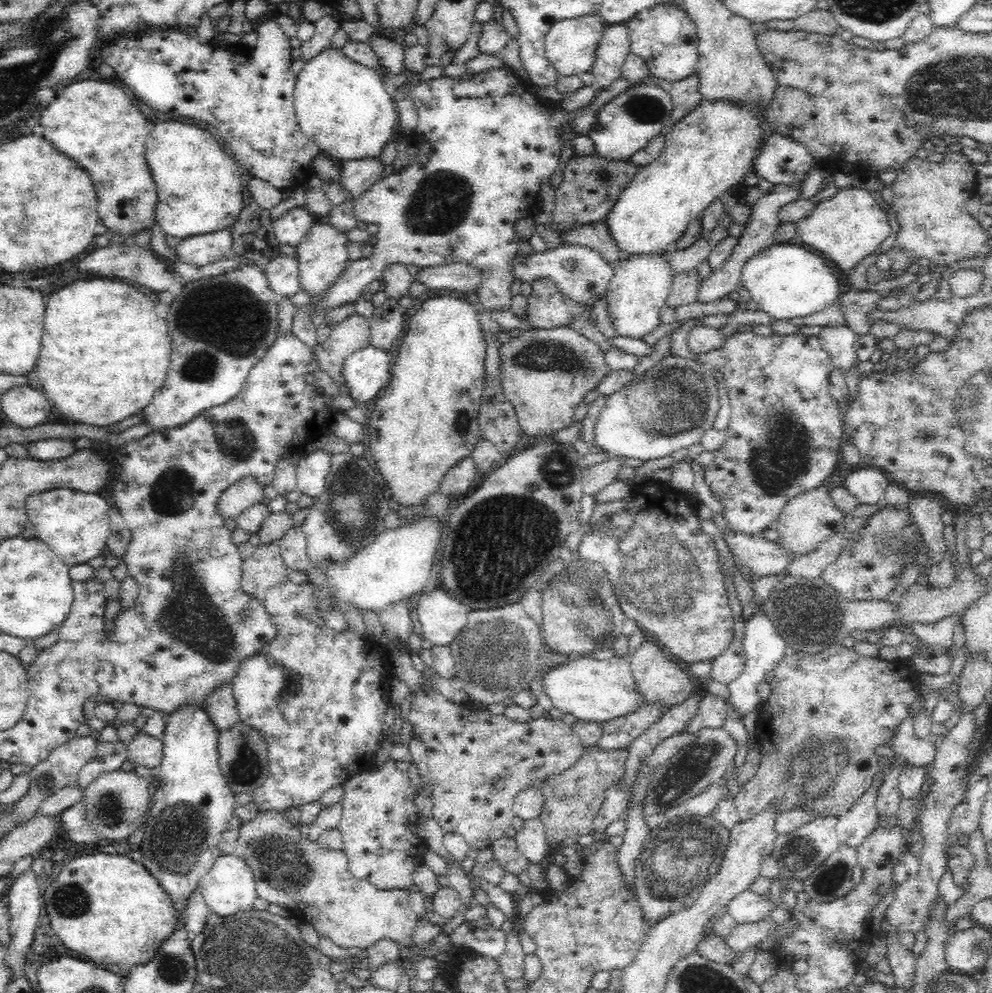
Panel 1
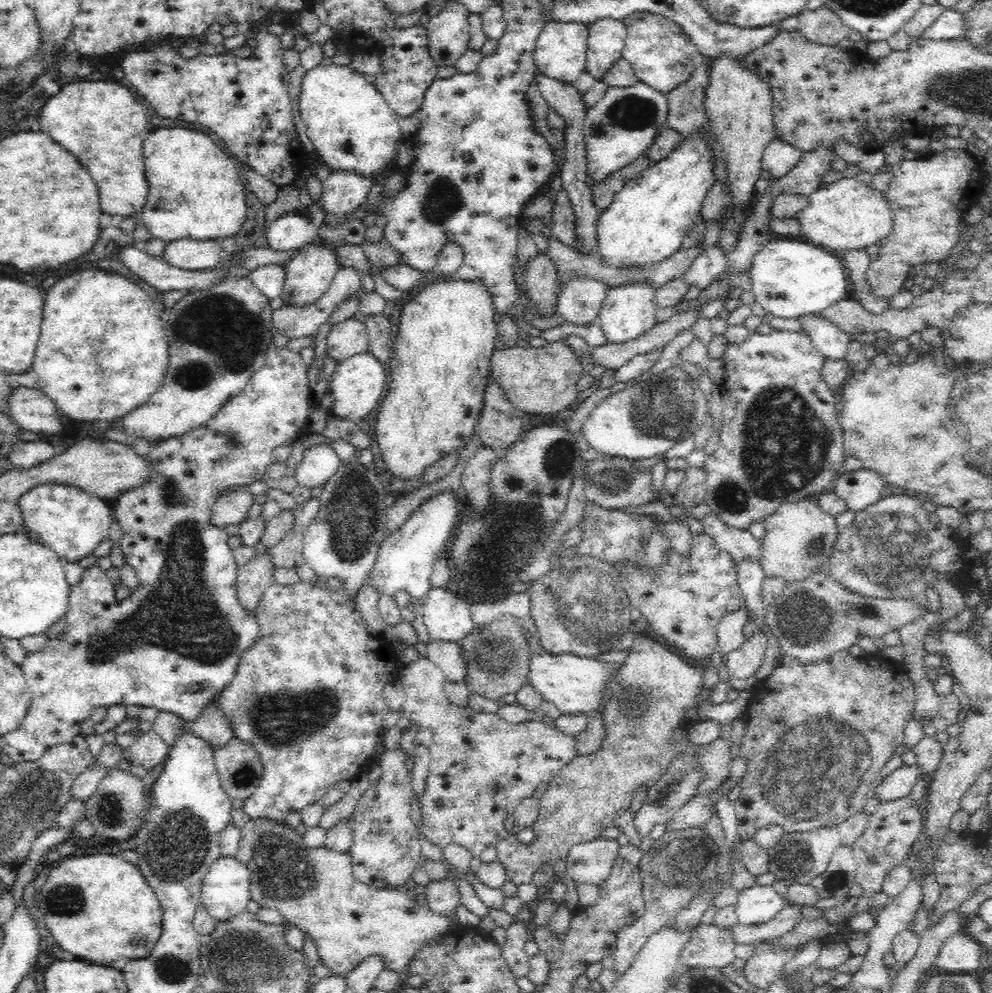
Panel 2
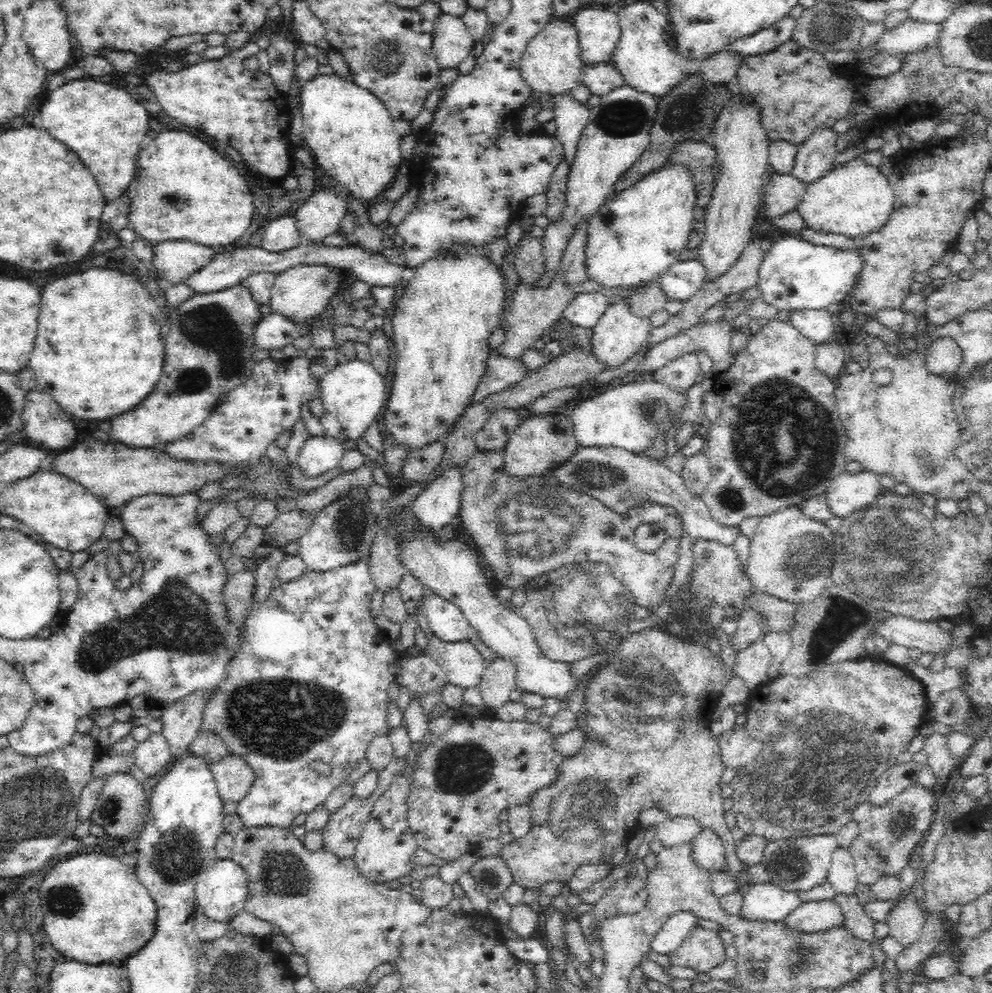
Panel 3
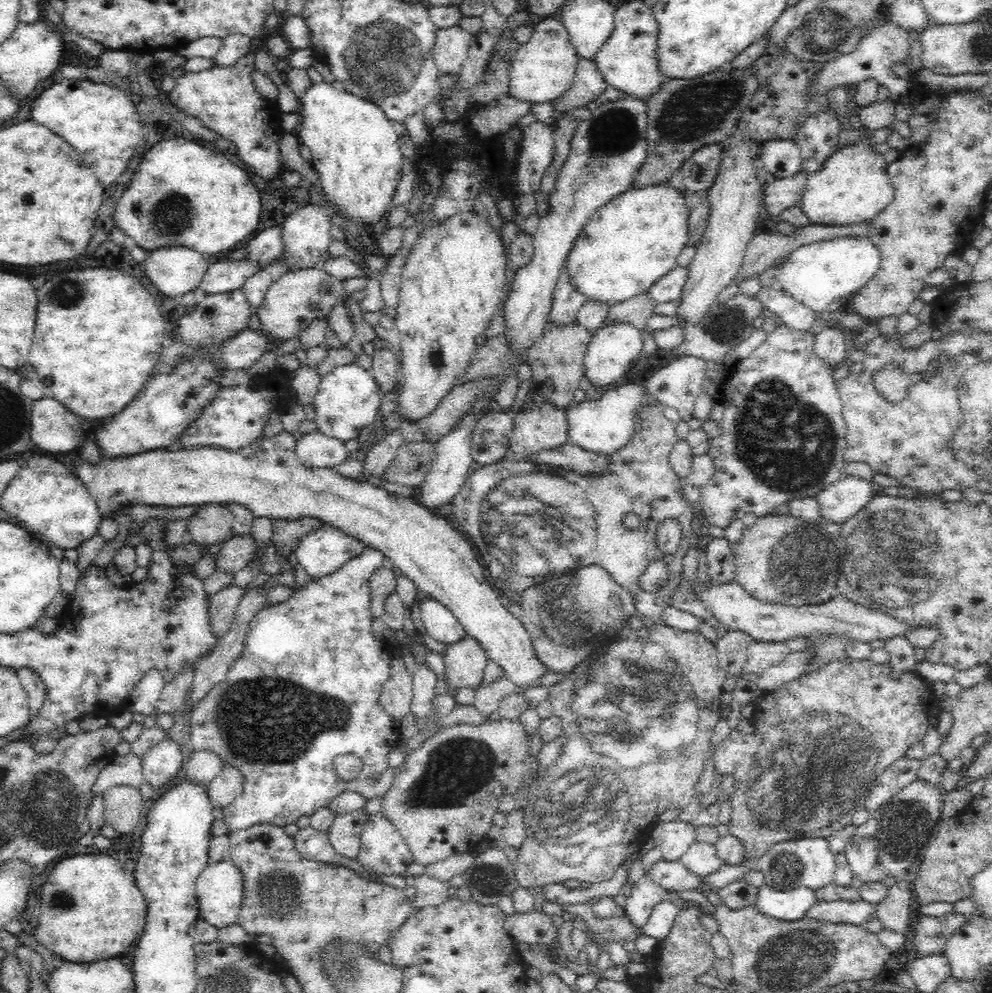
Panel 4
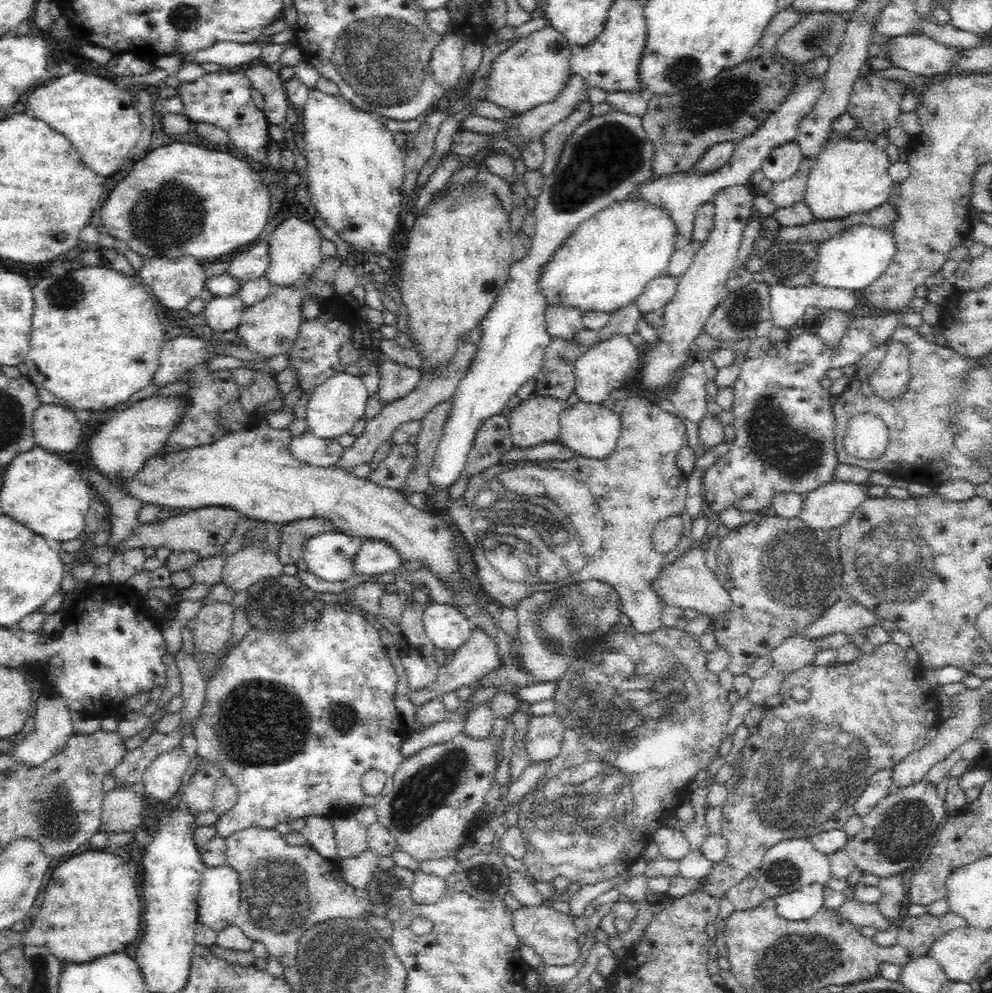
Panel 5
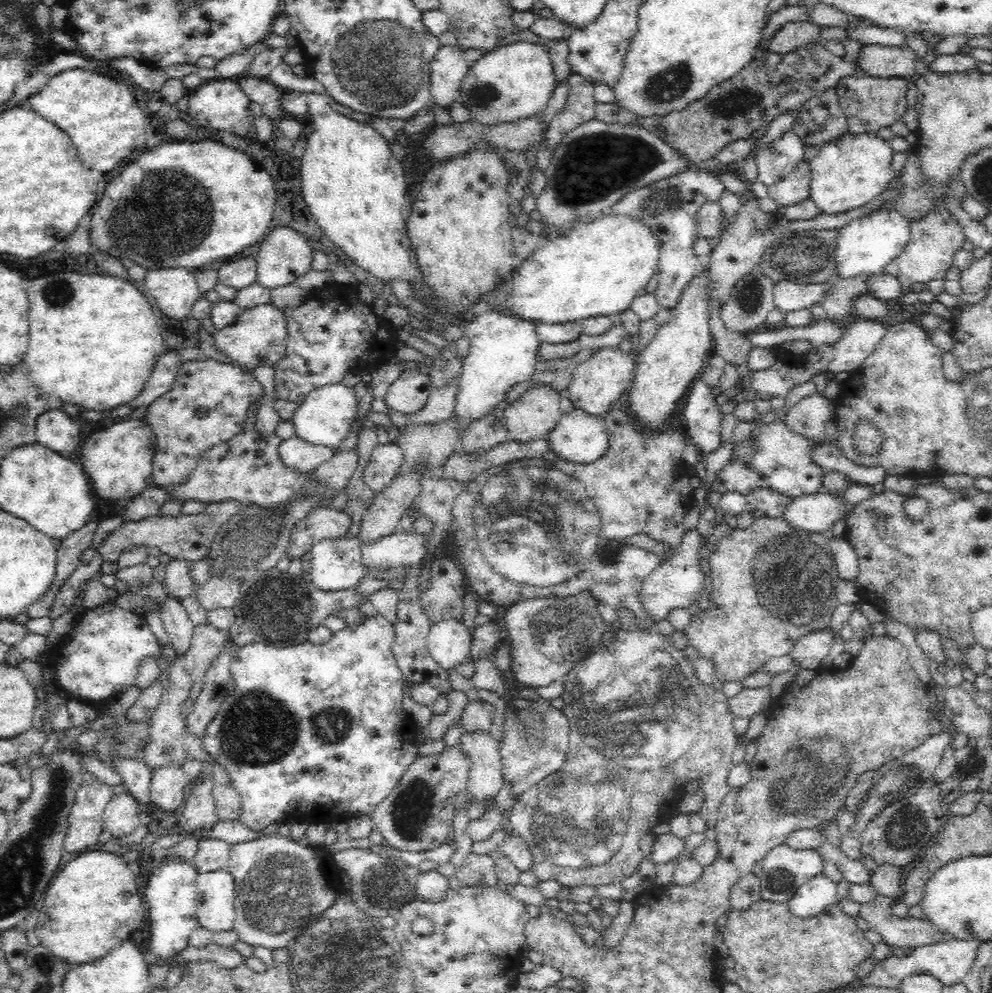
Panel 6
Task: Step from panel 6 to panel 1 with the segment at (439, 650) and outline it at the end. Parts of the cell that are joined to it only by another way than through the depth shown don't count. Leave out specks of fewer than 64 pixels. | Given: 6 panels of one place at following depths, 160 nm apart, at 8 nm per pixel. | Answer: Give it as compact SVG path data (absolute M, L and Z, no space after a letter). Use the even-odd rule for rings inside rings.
M430 588L421 592L418 608L415 610L418 612L418 618L422 627L422 638L430 640L433 646L449 646L467 623L468 608L461 602L448 596L444 590L440 592L440 588Z

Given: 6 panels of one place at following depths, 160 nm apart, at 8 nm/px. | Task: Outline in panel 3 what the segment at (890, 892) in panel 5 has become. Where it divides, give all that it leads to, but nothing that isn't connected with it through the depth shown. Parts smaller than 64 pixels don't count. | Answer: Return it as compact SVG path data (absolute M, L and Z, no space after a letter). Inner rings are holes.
M913 891L890 910L886 919L890 928L889 936L896 940L902 949L910 948L918 942L924 922L923 910L918 907Z

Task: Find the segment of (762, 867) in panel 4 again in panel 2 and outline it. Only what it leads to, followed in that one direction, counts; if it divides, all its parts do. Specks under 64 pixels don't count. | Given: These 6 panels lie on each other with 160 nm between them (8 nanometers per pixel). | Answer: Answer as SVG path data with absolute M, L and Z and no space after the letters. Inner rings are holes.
M824 825L804 832L787 832L775 846L770 847L770 873L787 887L790 884L809 885L816 876L826 871L835 851L842 845L840 831L836 825Z

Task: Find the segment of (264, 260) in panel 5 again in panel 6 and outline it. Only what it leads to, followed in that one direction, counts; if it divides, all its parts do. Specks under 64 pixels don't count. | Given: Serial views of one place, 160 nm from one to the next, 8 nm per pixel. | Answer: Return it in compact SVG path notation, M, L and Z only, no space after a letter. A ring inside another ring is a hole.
M253 254L218 265L218 280L237 289L255 283L258 278L256 255Z

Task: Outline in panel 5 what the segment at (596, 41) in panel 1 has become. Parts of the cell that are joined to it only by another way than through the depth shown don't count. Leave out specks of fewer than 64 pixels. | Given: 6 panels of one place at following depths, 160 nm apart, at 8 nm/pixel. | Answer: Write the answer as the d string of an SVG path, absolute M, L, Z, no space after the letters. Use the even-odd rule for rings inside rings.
M551 25L532 32L495 58L481 82L486 84L482 98L519 114L556 100L572 75L570 48L567 39Z

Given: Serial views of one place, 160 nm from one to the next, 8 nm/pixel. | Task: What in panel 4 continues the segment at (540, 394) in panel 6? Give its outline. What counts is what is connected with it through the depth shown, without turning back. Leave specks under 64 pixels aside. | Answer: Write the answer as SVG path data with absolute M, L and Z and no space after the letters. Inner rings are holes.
M548 401L541 406L515 412L513 418L515 422L509 439L509 449L516 454L520 454L524 461L531 460L540 452L561 448L569 443L567 438L568 422L565 411L554 407L554 404Z

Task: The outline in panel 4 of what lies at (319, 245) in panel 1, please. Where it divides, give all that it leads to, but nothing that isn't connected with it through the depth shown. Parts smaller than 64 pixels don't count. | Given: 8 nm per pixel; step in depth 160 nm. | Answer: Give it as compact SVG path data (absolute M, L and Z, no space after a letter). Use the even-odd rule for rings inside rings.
M322 266L290 269L274 281L258 306L260 329L270 333L276 343L287 341L304 332L314 320L328 316L344 296L343 280L328 274Z

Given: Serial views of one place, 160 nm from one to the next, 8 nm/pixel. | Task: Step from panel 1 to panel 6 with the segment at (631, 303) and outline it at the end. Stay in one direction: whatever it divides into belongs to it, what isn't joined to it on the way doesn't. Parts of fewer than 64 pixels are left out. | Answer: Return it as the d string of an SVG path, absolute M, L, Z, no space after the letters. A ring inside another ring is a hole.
M619 347L597 349L588 360L581 362L576 368L565 395L575 408L590 415L605 416L613 409L613 403L632 388L636 366L633 354L626 355Z

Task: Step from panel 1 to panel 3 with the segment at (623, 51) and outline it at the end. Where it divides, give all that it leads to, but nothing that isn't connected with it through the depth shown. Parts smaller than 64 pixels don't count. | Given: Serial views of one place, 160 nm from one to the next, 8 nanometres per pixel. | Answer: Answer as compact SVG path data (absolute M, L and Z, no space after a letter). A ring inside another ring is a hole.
M593 5L577 11L573 19L573 26L577 29L579 37L580 56L584 66L610 63L612 52L621 38L621 25L617 13L604 9L602 5Z

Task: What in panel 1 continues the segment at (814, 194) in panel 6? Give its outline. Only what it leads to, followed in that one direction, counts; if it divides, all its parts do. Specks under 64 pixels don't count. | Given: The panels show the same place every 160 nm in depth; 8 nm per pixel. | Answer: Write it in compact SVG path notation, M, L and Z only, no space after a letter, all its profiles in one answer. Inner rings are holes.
M848 188L814 206L808 218L796 223L800 242L820 250L832 260L842 274L850 274L869 254L876 253L891 232L885 211L876 203L872 192Z

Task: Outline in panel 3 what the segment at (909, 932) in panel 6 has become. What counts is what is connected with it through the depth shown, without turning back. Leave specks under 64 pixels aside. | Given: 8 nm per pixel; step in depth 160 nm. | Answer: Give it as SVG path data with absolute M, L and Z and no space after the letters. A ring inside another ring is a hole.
M834 900L806 902L791 911L781 921L784 929L813 934L844 925L845 917Z

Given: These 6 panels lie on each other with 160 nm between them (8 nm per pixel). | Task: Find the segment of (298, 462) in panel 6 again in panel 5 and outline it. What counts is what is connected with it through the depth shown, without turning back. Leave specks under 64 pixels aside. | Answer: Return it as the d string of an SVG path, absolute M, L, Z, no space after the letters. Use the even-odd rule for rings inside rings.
M308 430L291 441L290 451L296 459L315 467L337 466L338 460L345 454L338 440L324 440Z

